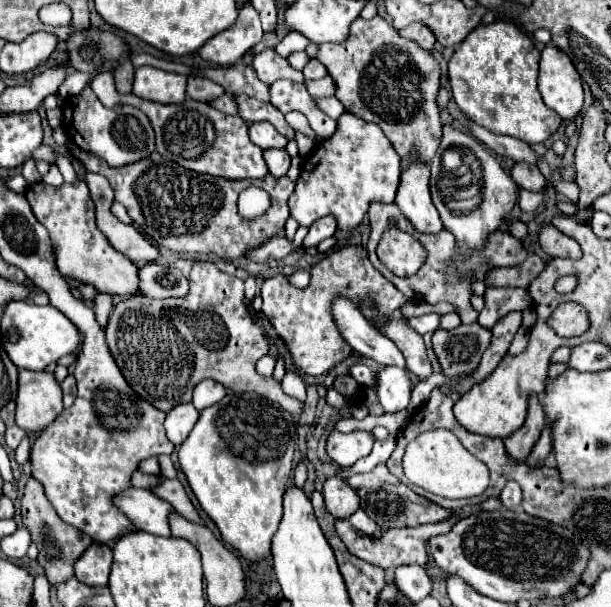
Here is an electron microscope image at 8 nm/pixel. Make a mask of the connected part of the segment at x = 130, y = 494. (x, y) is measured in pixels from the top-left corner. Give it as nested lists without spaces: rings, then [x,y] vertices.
[[[126,489],[114,497],[114,505],[132,519],[132,525],[136,529],[144,529],[154,535],[170,535],[168,529],[168,513],[172,511],[172,505],[168,501],[162,501],[148,489]]]

